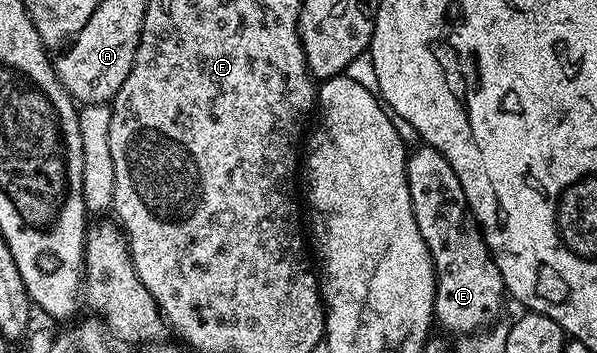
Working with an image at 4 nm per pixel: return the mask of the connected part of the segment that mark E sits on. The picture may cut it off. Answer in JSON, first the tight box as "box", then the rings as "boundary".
{"box":[405,145,507,337],"boundary":[[[428,145],[410,150],[405,168],[415,225],[419,225],[423,241],[427,241],[437,274],[437,296],[433,306],[436,326],[454,331],[457,337],[480,332],[494,322],[492,319],[500,313],[501,302],[507,299],[507,292],[493,254],[485,244],[481,226],[469,208],[463,185],[459,185],[459,177],[455,177],[455,169],[451,169],[447,157]]]}

